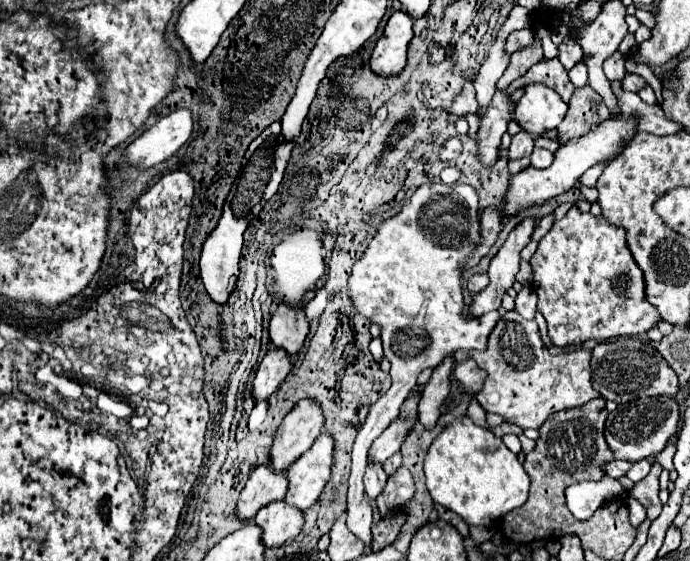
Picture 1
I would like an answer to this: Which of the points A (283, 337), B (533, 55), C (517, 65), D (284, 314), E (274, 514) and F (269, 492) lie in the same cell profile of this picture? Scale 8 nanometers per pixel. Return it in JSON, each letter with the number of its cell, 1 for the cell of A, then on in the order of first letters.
{"A":1,"B":2,"C":2,"D":1,"E":3,"F":4}

